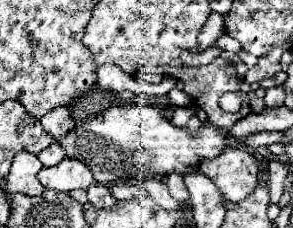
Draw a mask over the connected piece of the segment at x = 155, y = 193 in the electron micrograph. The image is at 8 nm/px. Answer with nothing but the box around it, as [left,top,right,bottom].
[142,178,178,210]

